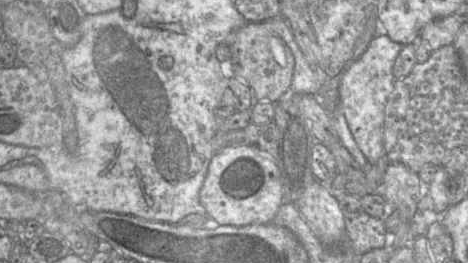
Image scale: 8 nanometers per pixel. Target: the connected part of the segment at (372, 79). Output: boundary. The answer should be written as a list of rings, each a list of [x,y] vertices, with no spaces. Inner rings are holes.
[[[387,34],[374,36],[363,55],[344,72],[340,81],[340,103],[347,124],[357,145],[371,164],[385,154],[385,108],[395,85],[393,66],[403,46],[392,41]]]

